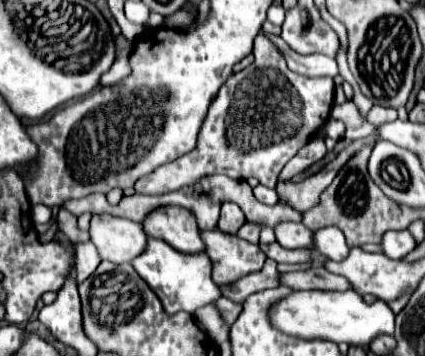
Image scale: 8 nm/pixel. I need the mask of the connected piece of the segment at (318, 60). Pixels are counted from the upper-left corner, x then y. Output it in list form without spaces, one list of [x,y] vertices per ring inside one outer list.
[[[265,35],[269,39],[273,39],[273,43],[277,45],[277,49],[283,53],[287,65],[291,71],[305,75],[305,77],[337,77],[337,63],[331,57],[325,55],[301,55],[297,51],[293,51],[281,37],[277,35]]]

